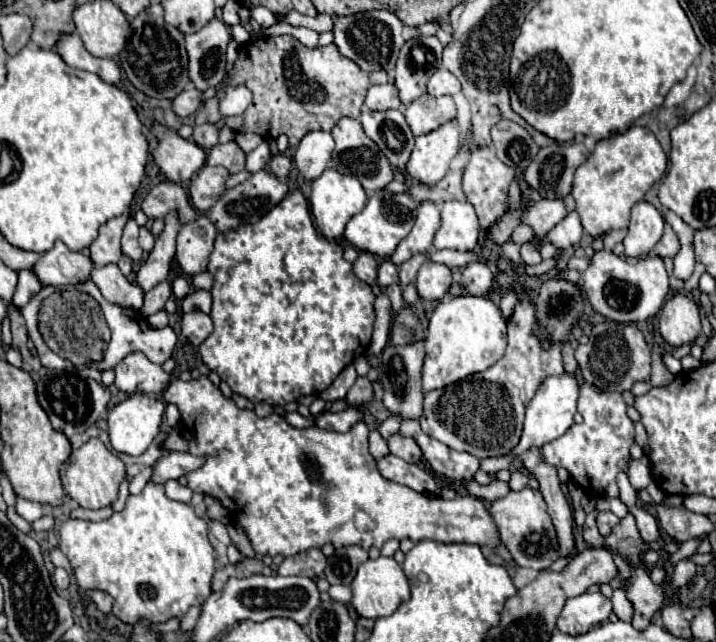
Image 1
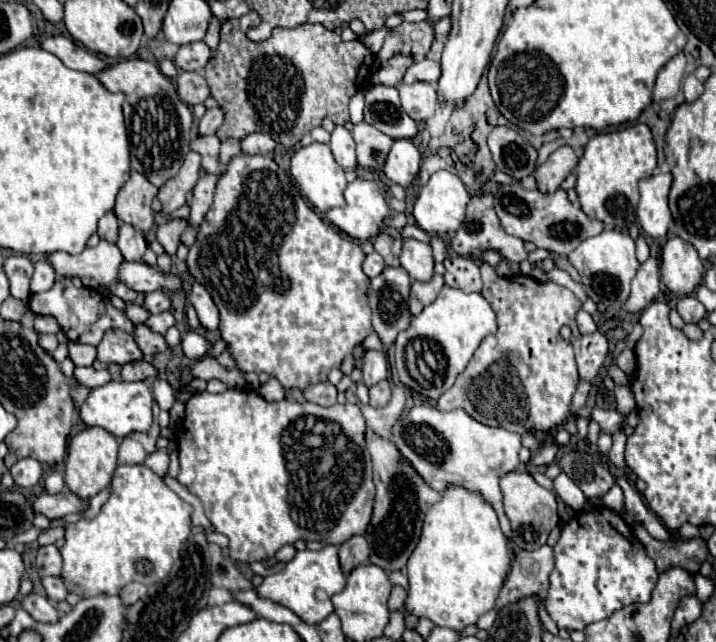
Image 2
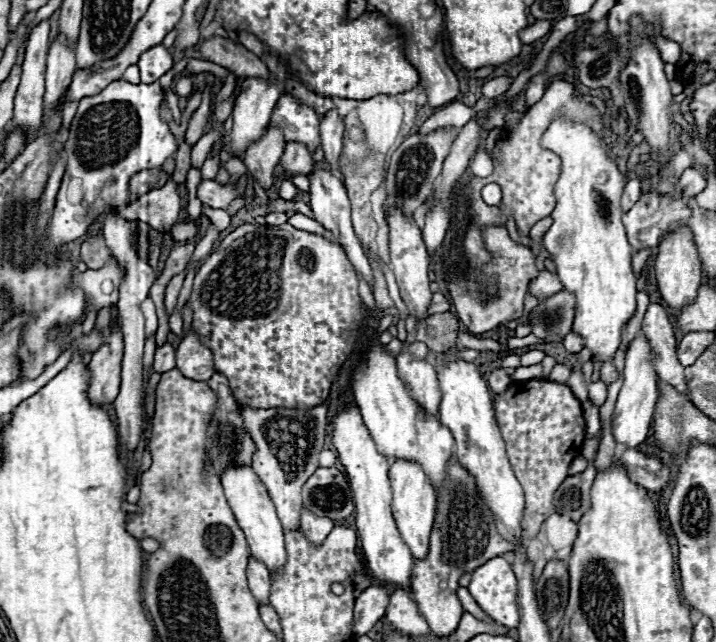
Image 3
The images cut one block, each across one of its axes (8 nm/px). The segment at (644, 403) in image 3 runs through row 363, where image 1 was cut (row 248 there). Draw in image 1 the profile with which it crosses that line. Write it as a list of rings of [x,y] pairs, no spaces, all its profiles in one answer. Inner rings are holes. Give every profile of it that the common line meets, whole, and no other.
[[[642,200],[632,208],[632,218],[628,226],[628,234],[624,238],[626,256],[640,258],[656,246],[664,230],[664,214],[656,210],[650,202]]]

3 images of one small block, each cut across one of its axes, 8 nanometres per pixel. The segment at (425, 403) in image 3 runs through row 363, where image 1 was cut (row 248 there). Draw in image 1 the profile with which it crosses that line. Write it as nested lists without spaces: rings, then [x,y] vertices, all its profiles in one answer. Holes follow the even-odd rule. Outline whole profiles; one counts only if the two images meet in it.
[[[424,200],[418,204],[418,216],[412,232],[398,244],[396,252],[392,254],[394,264],[406,262],[416,252],[428,252],[432,246],[432,238],[440,226],[440,210],[432,200]]]

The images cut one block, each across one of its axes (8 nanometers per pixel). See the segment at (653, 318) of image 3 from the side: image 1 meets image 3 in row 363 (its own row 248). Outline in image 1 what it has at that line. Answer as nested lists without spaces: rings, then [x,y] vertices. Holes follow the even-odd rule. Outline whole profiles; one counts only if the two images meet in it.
[[[666,224],[666,228],[664,228],[664,236],[660,238],[660,242],[654,246],[654,254],[656,256],[660,256],[660,258],[664,258],[664,256],[676,256],[678,254],[678,250],[680,250],[680,244],[678,244],[678,238],[676,238],[676,234],[674,234],[674,230],[670,228],[670,224]]]

